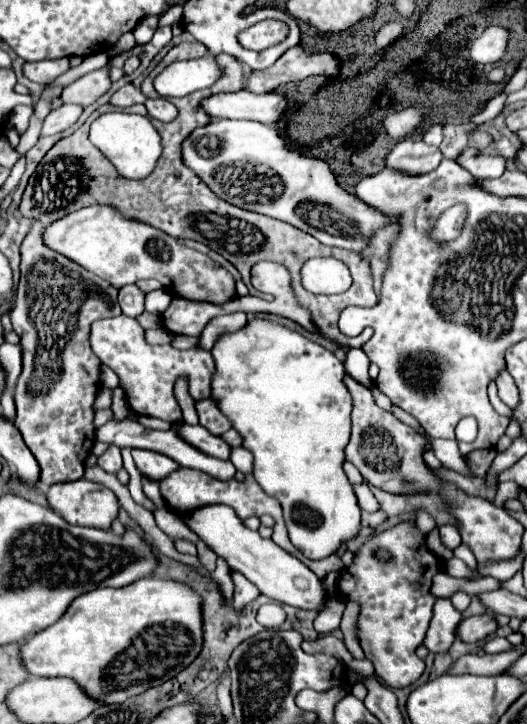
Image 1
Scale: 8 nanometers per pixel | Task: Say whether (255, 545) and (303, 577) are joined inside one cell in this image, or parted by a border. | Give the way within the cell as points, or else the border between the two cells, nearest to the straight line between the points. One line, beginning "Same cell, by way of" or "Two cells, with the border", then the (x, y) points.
Same cell, by way of (281, 565)

